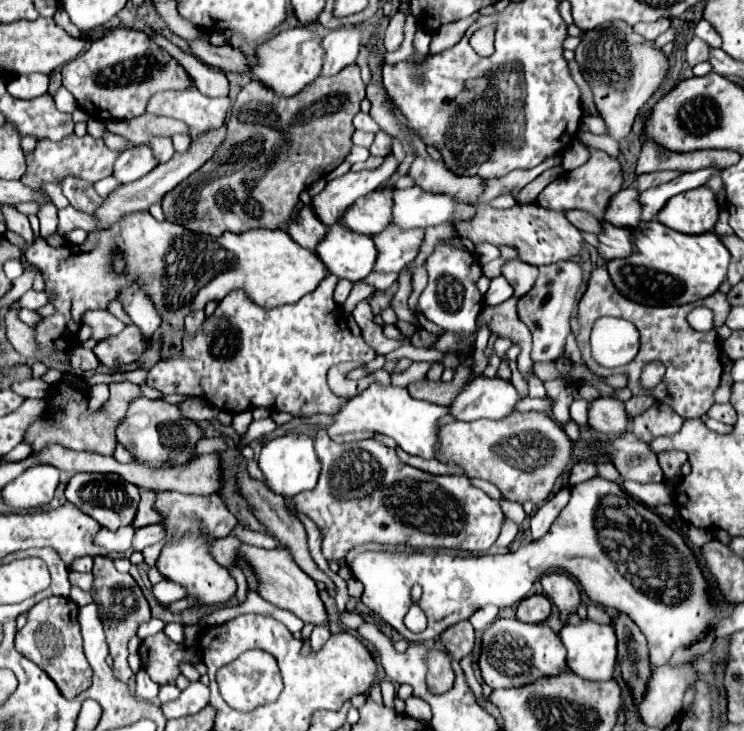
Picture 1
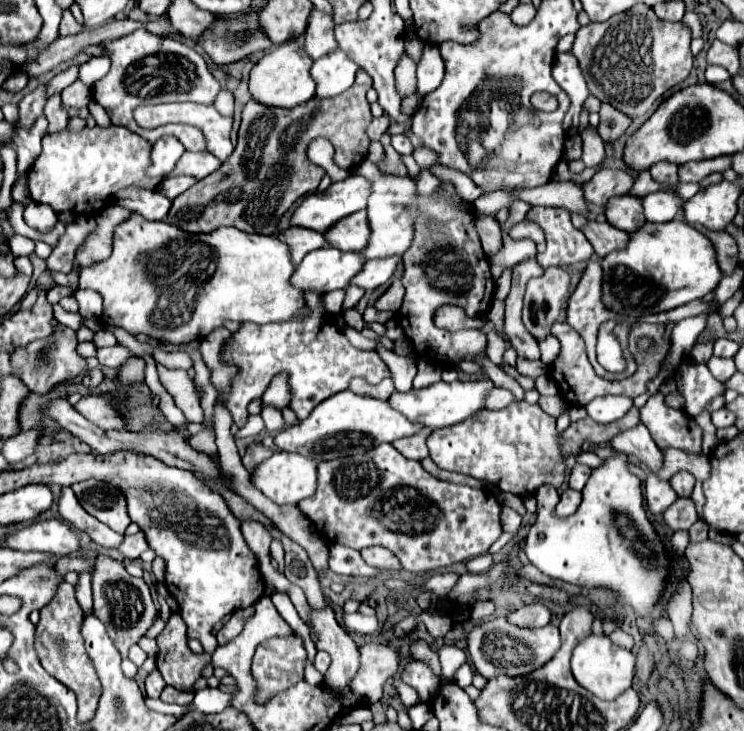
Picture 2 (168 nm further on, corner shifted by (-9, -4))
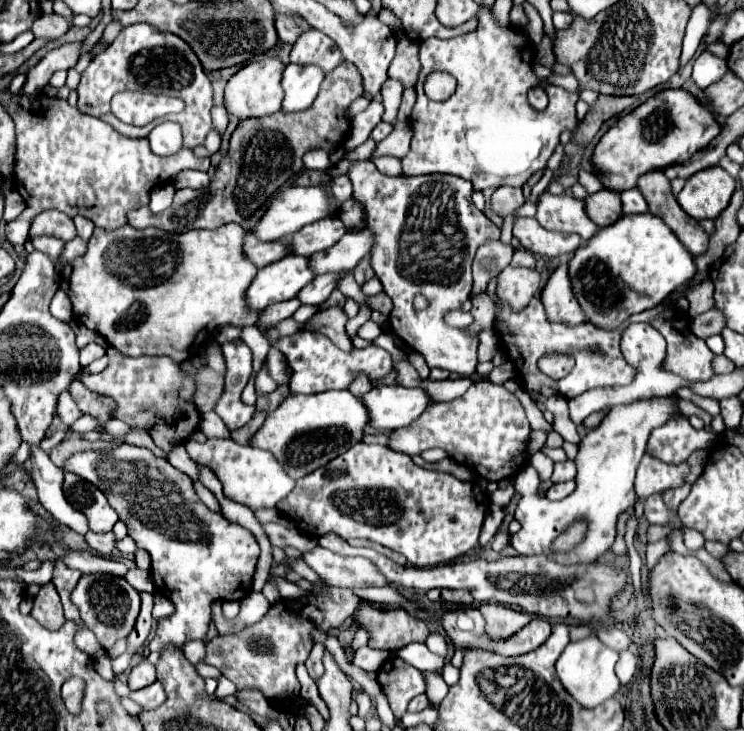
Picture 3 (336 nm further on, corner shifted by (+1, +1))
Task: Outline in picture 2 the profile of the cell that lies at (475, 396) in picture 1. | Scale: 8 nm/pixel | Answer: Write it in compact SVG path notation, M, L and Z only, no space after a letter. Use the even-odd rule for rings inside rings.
M478 378L478 380L468 380L468 382L456 380L452 384L436 382L434 386L428 386L422 390L410 390L406 394L394 392L390 396L388 404L394 406L398 412L406 414L406 418L414 418L414 420L422 422L424 426L436 430L436 428L446 428L446 426L452 426L466 418L476 416L480 410L486 408L486 398L492 388L494 388L494 384L488 378Z

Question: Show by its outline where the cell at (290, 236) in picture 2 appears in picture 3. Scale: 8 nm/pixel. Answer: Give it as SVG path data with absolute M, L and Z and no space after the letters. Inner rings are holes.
M248 233L244 237L242 251L260 269L260 267L266 267L266 265L286 257L288 255L288 243L286 241L262 243L262 241L256 241L256 237L252 237L252 233Z

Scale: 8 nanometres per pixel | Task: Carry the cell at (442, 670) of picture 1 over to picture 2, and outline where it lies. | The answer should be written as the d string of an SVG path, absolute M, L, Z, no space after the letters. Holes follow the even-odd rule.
M412 660L402 672L402 680L420 694L422 702L430 702L430 698L438 692L440 686L440 678L422 660Z

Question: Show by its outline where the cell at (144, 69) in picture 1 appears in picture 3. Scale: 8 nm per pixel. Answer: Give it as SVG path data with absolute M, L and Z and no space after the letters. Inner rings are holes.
M148 23L128 25L120 31L120 35L112 41L112 45L96 55L88 69L82 73L78 83L78 109L86 115L94 115L106 123L110 123L116 131L126 137L148 137L154 129L154 123L144 127L124 125L110 111L110 99L118 91L142 91L142 93L164 93L170 97L178 97L184 101L184 109L176 113L176 123L180 123L184 133L184 147L192 149L202 145L208 131L212 129L210 109L212 109L212 85L196 57L196 53L172 33L158 31Z

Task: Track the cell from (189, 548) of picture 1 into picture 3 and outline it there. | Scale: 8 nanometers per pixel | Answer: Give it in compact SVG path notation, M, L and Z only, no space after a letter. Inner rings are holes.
M120 445L102 453L76 453L64 467L106 495L120 521L126 523L134 543L150 553L150 573L156 591L176 607L174 617L158 623L148 643L150 651L162 651L164 647L182 651L186 641L204 641L212 601L240 601L246 591L252 591L252 575L260 555L256 537L242 525L230 523L220 513L210 511L192 489L192 479L166 459L156 457L144 447Z

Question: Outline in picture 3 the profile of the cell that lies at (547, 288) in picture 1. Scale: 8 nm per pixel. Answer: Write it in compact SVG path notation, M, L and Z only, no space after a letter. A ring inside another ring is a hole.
M506 267L498 277L496 283L496 295L510 303L514 311L524 309L530 303L530 297L540 295L542 283L540 273L534 269L518 269L518 267Z

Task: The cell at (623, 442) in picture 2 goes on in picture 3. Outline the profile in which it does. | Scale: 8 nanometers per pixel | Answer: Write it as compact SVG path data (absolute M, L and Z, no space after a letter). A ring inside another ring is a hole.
M644 455L636 473L636 495L640 499L646 499L654 493L676 489L686 483L684 479L688 473L690 473L690 465L686 461L678 463L676 467L676 465L668 465L668 463L656 461L654 457Z

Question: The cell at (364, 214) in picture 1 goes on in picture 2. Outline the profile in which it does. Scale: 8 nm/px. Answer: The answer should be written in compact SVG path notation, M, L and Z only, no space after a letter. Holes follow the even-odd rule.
M358 210L342 222L336 222L328 232L326 240L330 246L338 246L340 250L364 250L370 238L370 224L366 210Z

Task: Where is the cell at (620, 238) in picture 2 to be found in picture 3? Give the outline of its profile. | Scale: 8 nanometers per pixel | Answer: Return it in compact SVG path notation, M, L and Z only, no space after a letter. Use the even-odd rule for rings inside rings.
M544 191L538 199L538 223L548 231L578 233L584 241L596 233L596 225L584 213L584 201L570 195L552 195Z

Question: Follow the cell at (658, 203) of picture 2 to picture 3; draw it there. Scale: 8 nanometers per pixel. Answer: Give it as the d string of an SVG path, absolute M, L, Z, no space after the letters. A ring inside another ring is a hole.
M636 187L628 189L628 191L622 191L620 201L622 201L622 213L646 213L648 211L646 201Z

